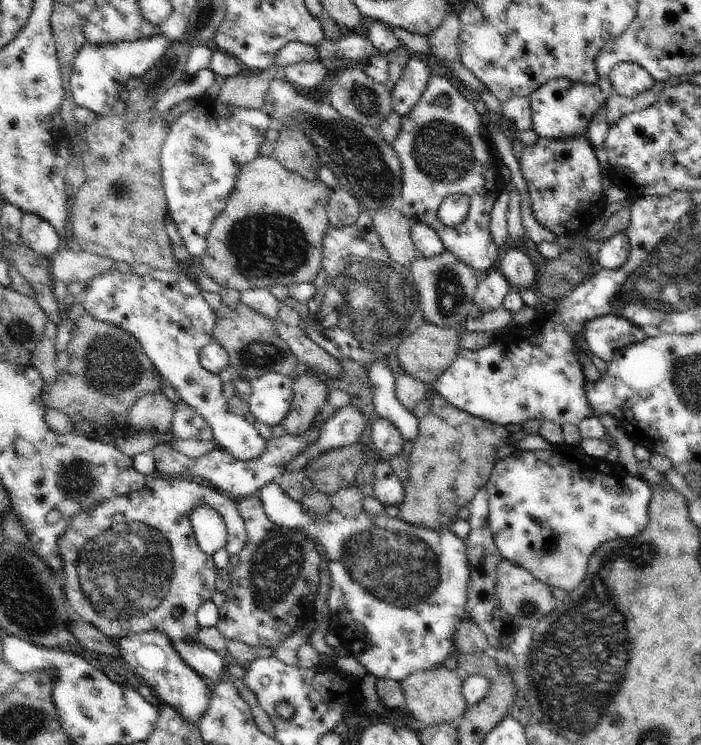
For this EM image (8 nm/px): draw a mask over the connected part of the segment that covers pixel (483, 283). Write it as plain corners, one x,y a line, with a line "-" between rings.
494,268
478,281
473,305
482,313
490,313
503,307
506,294
512,289
506,278

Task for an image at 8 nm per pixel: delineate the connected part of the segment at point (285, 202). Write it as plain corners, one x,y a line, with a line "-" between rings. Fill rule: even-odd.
259,155
240,170
224,211
214,220
207,236
206,253
198,258
200,269
221,287
229,287
240,293
251,289
270,290
278,284
312,283
321,268
323,239
332,228
327,205
333,192
333,188
327,188
318,181
306,181
284,169
273,157

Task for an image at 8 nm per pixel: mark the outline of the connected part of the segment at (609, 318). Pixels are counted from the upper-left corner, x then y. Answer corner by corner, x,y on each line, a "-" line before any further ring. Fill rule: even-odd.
606,314
584,324
581,333
590,353
609,364
618,351
643,342
647,335
630,320

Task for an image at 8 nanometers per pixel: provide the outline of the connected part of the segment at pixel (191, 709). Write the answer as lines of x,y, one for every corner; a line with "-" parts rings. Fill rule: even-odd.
147,631
111,639
118,647
120,657
164,703
172,706
189,723
199,723
208,709
211,689
202,677
179,658
178,652
164,632

